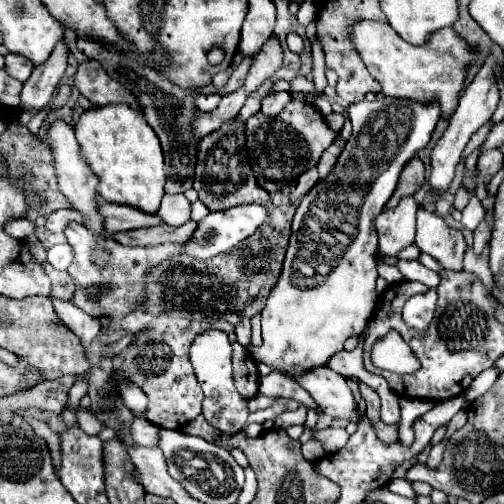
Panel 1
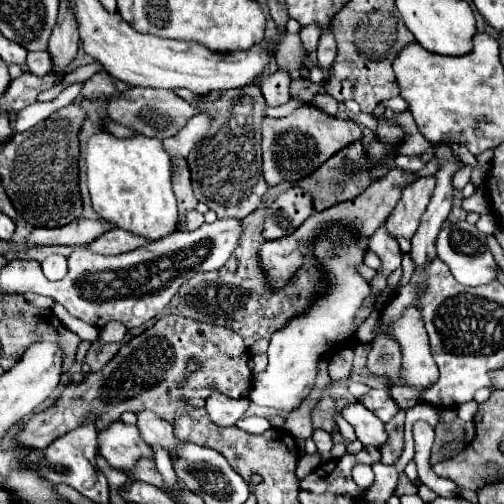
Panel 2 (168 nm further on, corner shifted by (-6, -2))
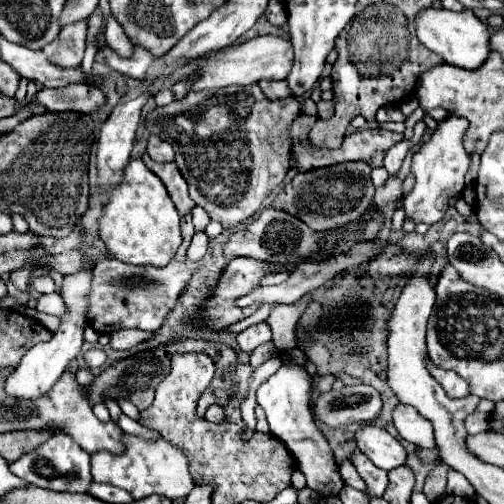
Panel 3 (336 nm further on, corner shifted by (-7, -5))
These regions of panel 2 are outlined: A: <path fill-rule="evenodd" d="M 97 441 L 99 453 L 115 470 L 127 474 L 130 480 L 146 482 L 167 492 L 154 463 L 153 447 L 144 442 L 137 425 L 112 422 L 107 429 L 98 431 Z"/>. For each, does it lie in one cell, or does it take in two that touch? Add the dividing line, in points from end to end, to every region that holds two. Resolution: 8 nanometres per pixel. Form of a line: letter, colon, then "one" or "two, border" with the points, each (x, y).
A: two, border (153, 462), (143, 458), (127, 474)

